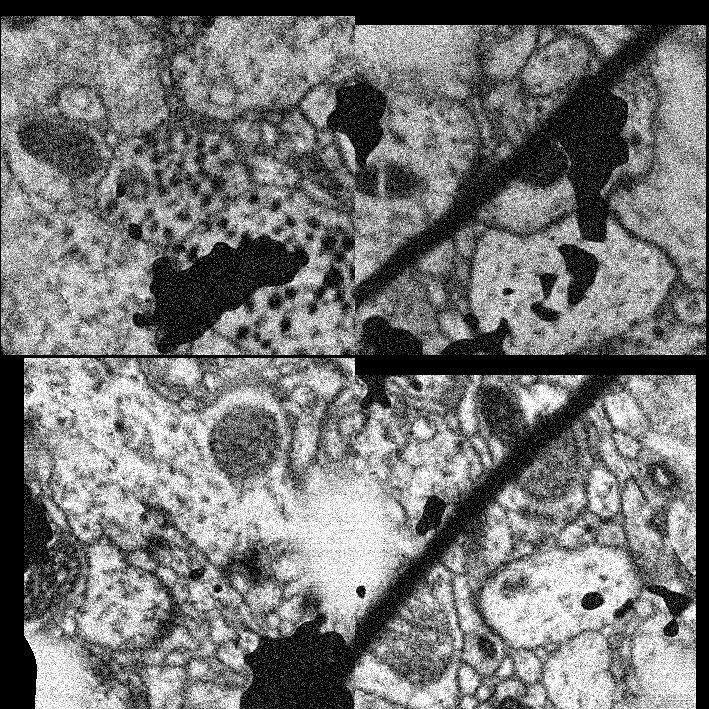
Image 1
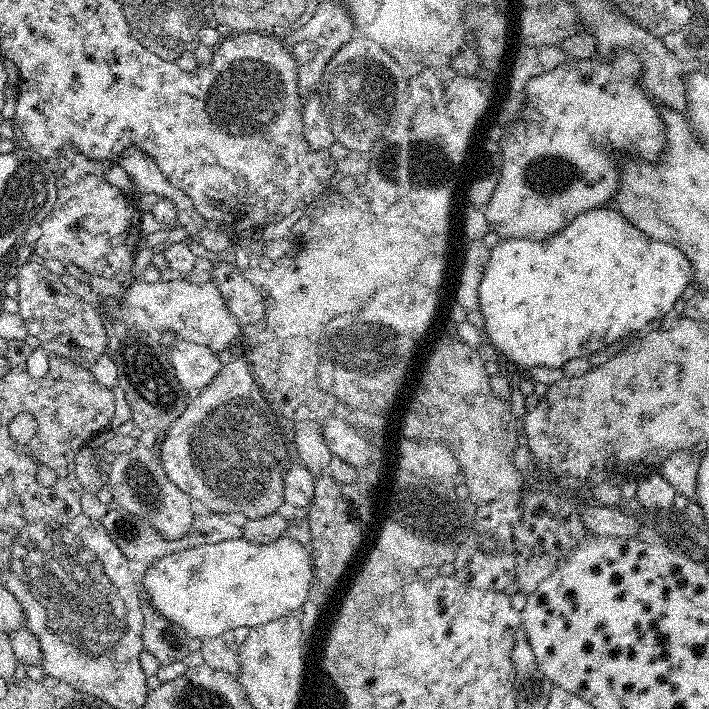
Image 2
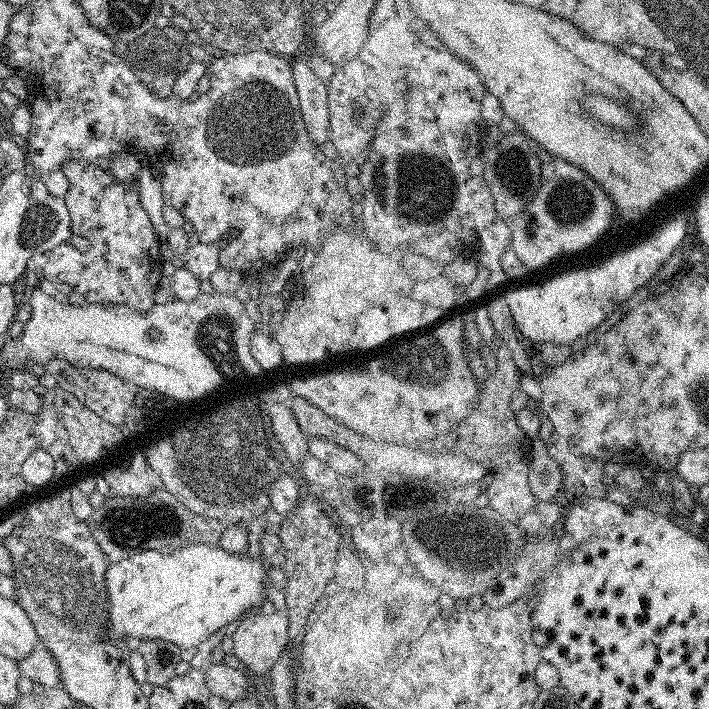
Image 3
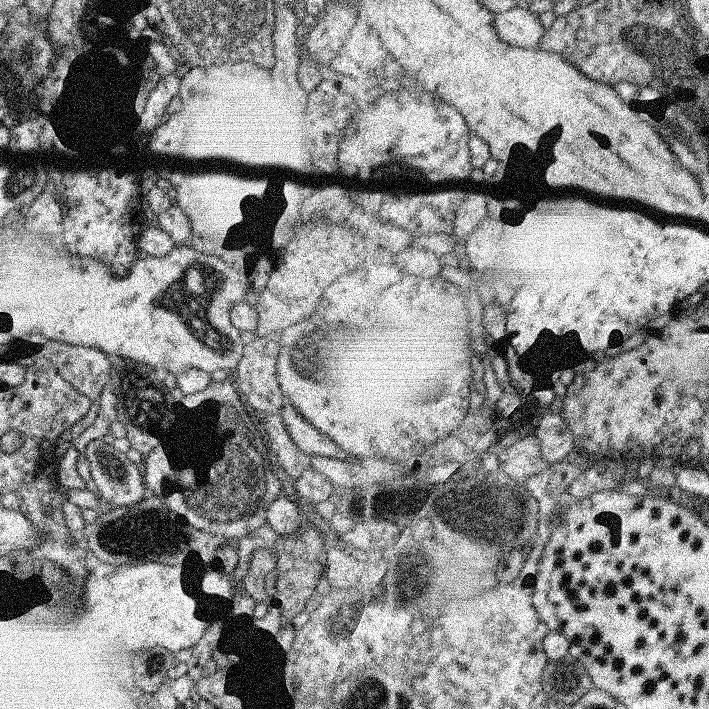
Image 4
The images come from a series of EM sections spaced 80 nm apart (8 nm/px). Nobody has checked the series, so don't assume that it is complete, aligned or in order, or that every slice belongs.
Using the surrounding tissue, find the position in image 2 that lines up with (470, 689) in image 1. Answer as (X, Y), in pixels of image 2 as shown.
(148, 670)

